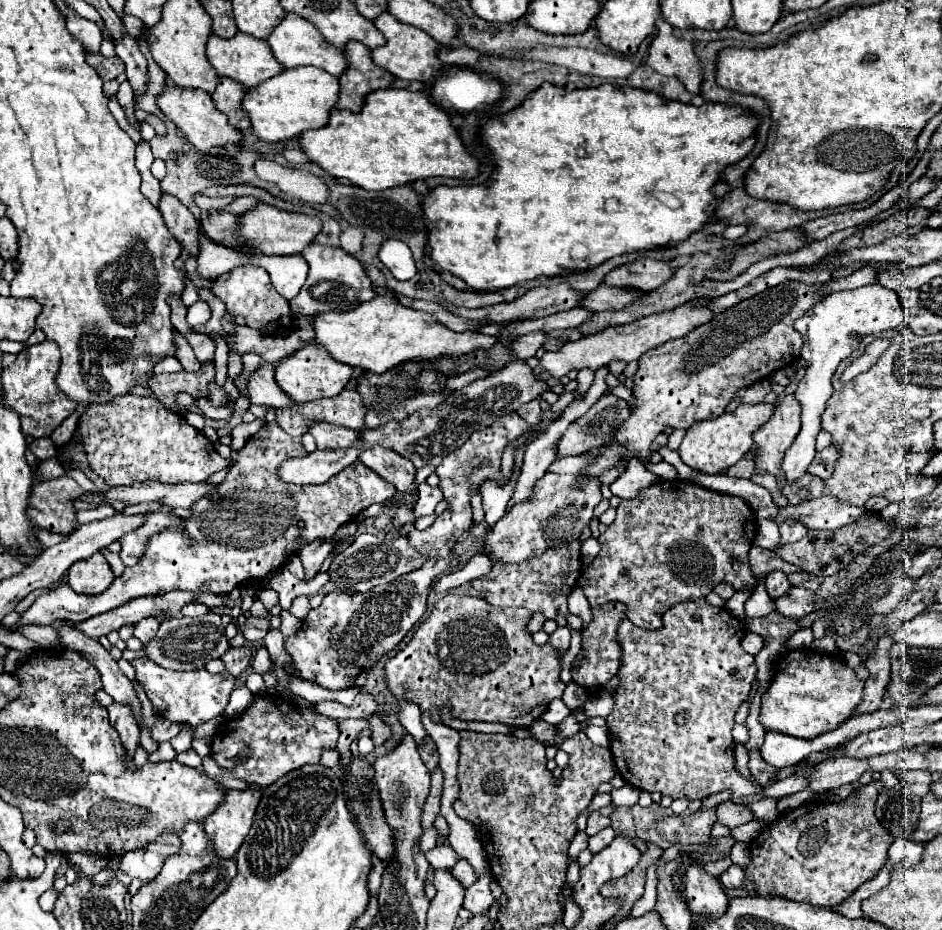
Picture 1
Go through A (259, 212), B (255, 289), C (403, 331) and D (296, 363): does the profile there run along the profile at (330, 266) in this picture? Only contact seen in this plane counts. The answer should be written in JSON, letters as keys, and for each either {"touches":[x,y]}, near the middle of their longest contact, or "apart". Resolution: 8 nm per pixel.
{"A":{"touches":[305,247]},"B":{"touches":[290,312]},"C":{"touches":[344,310]},"D":"apart"}

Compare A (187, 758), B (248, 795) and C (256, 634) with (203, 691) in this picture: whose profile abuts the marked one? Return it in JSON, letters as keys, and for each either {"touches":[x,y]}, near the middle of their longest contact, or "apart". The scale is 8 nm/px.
{"A":"apart","B":"apart","C":"apart"}

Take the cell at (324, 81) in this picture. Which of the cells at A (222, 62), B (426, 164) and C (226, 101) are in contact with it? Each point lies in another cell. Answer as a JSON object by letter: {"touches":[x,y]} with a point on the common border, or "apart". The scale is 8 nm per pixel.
{"A":{"touches":[266,80]},"B":{"touches":[320,126]},"C":{"touches":[242,108]}}

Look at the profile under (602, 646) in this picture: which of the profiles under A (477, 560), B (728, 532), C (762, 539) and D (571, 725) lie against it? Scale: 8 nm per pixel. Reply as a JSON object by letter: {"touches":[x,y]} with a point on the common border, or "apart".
{"A":"apart","B":{"touches":[616,601]},"C":"apart","D":"apart"}

